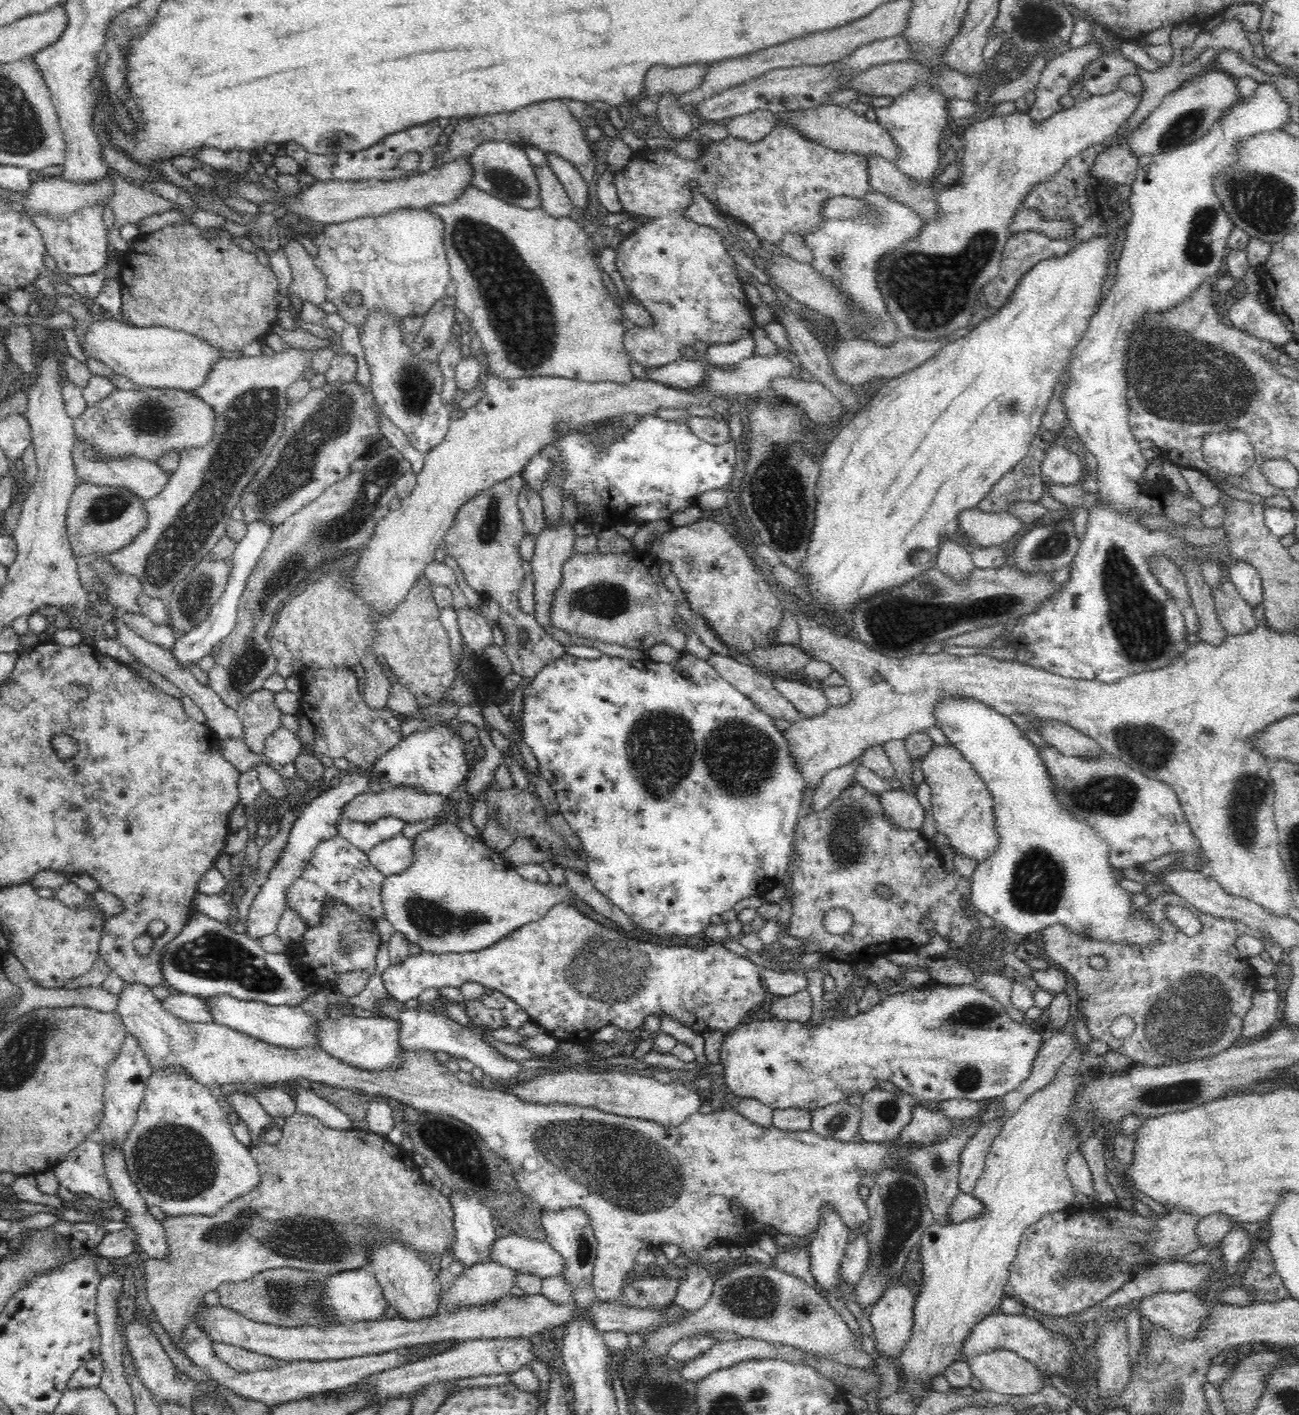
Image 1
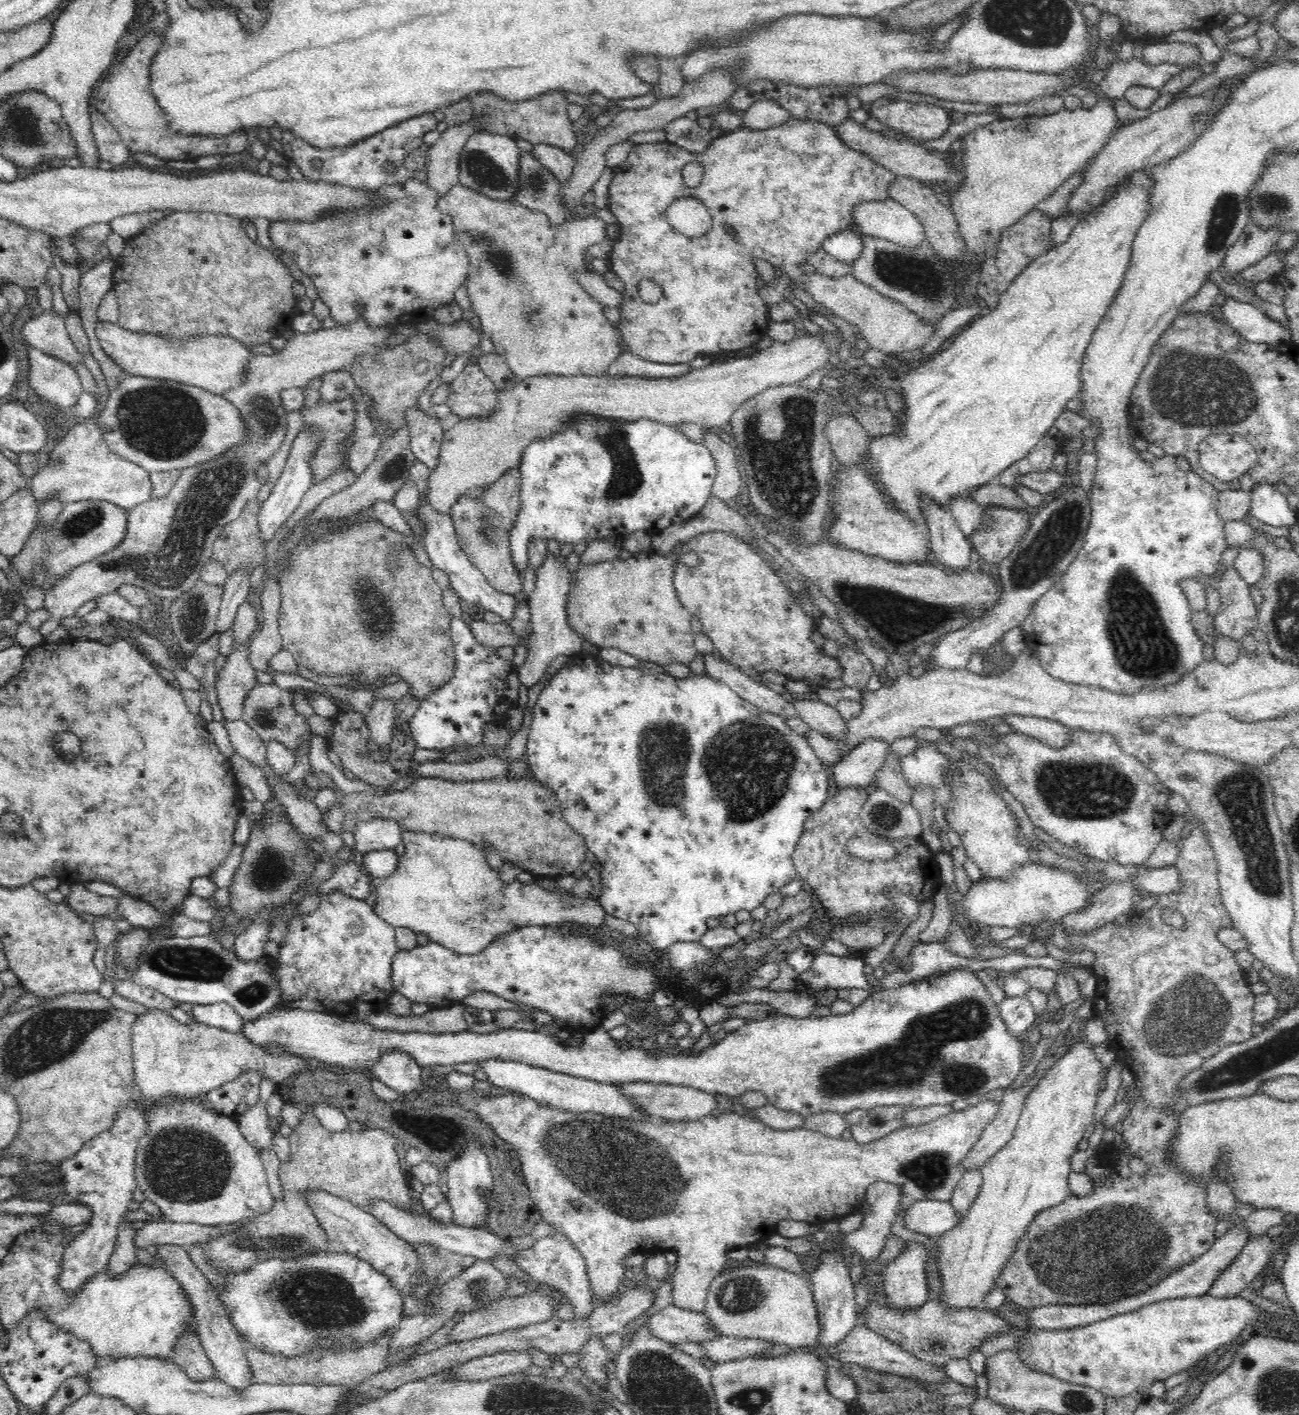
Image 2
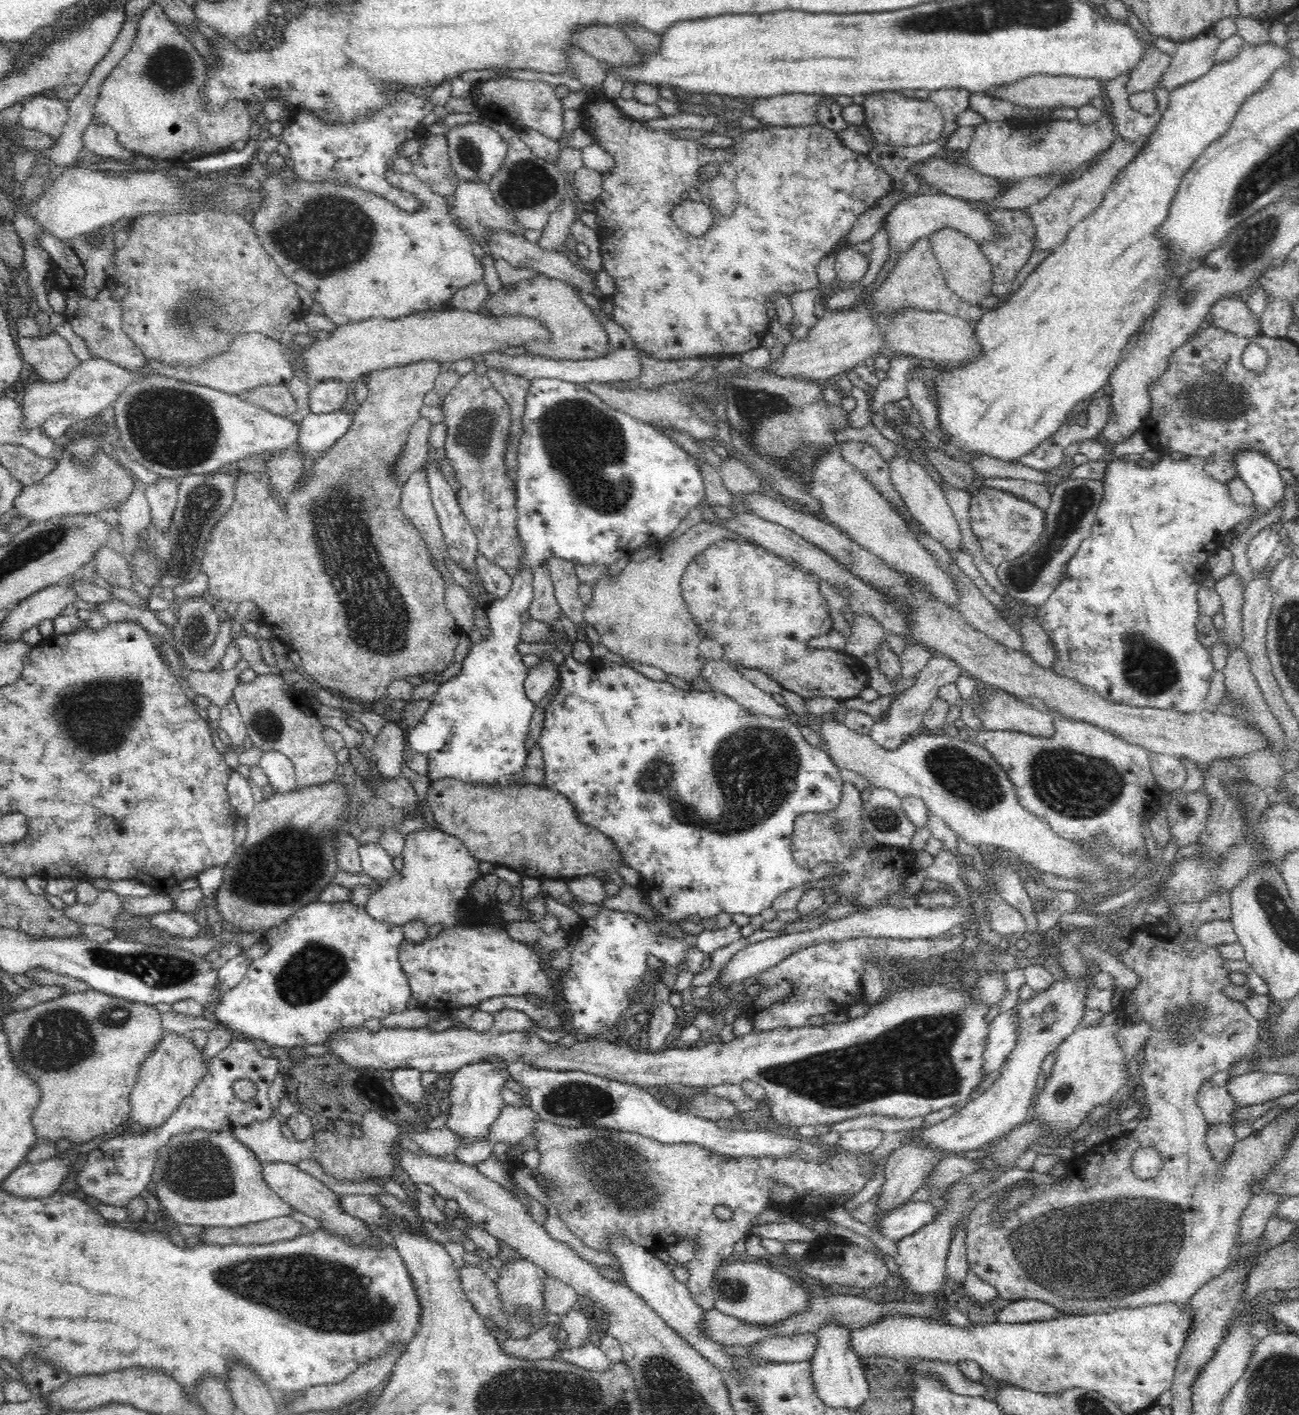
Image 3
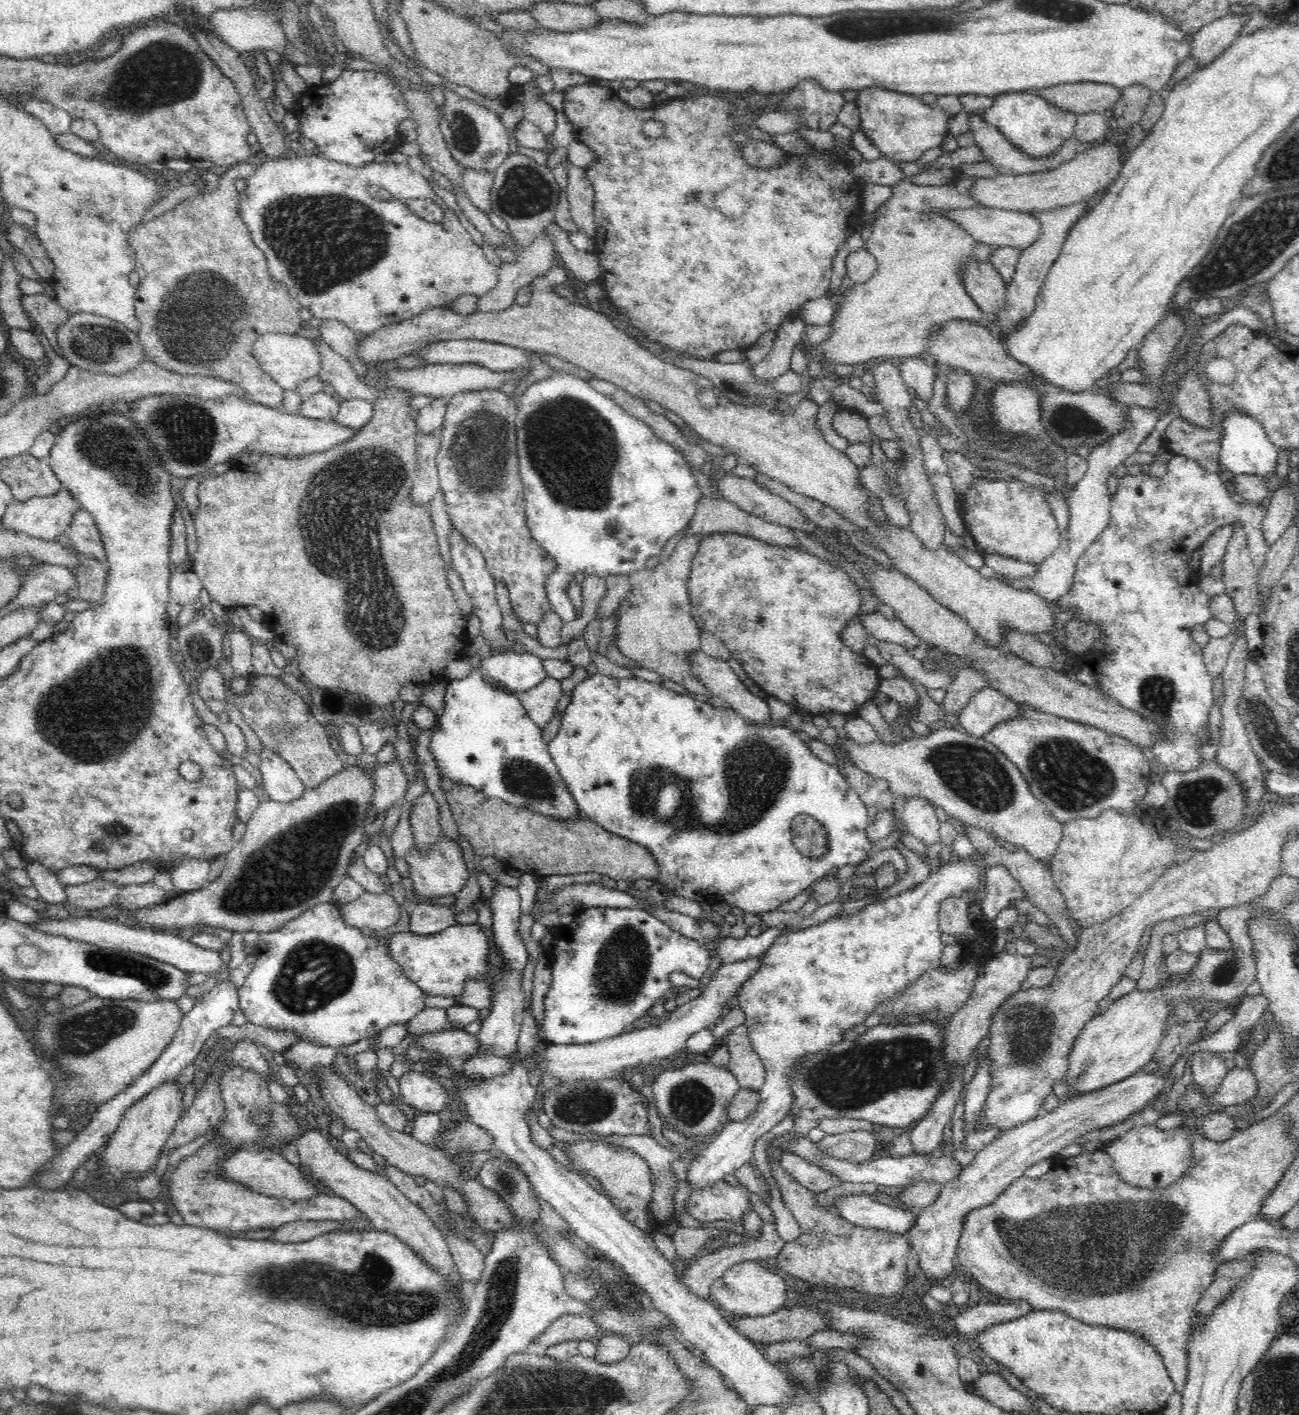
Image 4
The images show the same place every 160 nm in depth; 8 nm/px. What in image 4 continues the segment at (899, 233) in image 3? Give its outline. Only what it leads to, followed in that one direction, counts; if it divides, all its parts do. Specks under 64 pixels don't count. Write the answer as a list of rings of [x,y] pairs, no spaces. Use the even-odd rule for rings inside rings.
[[[984,207],[960,208],[958,210],[944,210],[944,215],[956,221],[964,231],[974,237],[976,241],[997,247],[1028,248],[1034,244],[1042,234],[1042,223],[1034,215],[1027,212],[1018,212],[998,208]]]

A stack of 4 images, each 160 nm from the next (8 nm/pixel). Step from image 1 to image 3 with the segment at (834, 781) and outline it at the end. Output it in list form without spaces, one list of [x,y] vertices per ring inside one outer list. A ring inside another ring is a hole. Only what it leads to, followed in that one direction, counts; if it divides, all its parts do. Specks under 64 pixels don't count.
[[[941,654],[939,657],[932,657],[928,660],[926,668],[918,674],[915,684],[904,692],[900,693],[889,706],[884,720],[875,722],[870,730],[870,736],[876,741],[876,744],[884,749],[895,749],[904,744],[906,734],[917,734],[921,732],[922,720],[924,714],[932,706],[932,703],[938,698],[938,692],[942,686],[956,682],[958,677],[965,674],[960,670],[959,664],[956,664],[951,658]]]

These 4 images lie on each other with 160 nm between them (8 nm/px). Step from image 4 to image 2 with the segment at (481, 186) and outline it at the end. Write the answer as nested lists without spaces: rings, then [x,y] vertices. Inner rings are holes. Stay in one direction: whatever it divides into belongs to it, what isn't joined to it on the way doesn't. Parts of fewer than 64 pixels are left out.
[[[456,185],[450,189],[446,196],[437,199],[437,208],[449,214],[454,219],[454,235],[456,235],[456,243],[460,247],[464,247],[470,255],[470,268],[468,268],[468,282],[466,282],[466,289],[471,298],[470,314],[478,315],[480,317],[481,332],[488,337],[495,347],[496,354],[504,356],[510,370],[520,379],[528,379],[532,376],[541,375],[584,375],[584,376],[605,376],[608,366],[618,360],[618,356],[622,354],[620,343],[622,336],[617,326],[612,325],[604,315],[604,306],[600,305],[595,298],[590,297],[586,291],[577,283],[573,274],[578,271],[583,271],[586,268],[586,254],[588,247],[592,244],[598,244],[606,238],[606,226],[608,224],[601,219],[593,216],[581,218],[575,221],[562,222],[560,226],[552,226],[547,216],[540,211],[530,210],[525,206],[514,204],[511,200],[502,201],[500,199],[493,199],[478,191],[472,190],[464,185]]]

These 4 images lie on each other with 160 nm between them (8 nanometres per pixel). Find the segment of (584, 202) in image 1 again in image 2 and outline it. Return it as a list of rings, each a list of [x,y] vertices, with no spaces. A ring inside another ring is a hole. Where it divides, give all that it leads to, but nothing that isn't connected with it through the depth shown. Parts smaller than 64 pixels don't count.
[[[548,143],[533,144],[532,153],[536,157],[536,160],[539,160],[556,175],[561,184],[568,182],[576,161],[571,154],[568,154],[568,152],[563,151],[556,145]]]

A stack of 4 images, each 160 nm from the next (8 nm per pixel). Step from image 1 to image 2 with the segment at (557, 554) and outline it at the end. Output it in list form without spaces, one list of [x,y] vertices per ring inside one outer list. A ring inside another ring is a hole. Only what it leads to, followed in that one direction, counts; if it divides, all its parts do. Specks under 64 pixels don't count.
[[[558,554],[558,556],[546,556],[546,562],[540,566],[537,574],[536,586],[532,590],[528,605],[531,610],[531,620],[529,624],[532,626],[532,638],[527,642],[527,659],[518,667],[518,677],[521,684],[526,688],[536,686],[543,678],[544,672],[550,668],[552,660],[556,656],[580,653],[583,638],[574,632],[568,625],[568,613],[566,613],[566,602],[568,602],[568,594],[570,594],[572,579],[568,568],[566,568],[566,558]]]

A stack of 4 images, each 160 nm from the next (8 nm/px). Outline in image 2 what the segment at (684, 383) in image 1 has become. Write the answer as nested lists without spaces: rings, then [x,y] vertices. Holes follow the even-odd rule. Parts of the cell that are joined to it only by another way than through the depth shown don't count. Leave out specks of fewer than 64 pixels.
[[[622,352],[618,360],[614,360],[606,375],[608,377],[646,377],[646,378],[674,378],[674,376],[684,376],[691,371],[688,363],[684,365],[659,364],[643,360],[631,352]]]

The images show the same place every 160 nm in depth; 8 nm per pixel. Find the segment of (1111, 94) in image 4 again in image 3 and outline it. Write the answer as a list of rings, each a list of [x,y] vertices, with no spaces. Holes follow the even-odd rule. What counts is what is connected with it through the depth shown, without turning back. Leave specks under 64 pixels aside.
[[[1034,74],[1026,76],[1018,82],[1006,84],[1004,87],[996,87],[986,91],[986,96],[1006,99],[1010,103],[1028,108],[1076,108],[1080,109],[1091,102],[1100,101],[1104,85],[1096,78],[1078,78],[1074,76],[1048,76],[1046,74]]]

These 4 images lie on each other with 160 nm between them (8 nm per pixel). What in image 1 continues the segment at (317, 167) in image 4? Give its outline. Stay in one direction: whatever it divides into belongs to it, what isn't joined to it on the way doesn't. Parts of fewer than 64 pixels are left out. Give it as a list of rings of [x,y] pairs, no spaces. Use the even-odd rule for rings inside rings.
[[[427,207],[401,208],[382,216],[366,216],[348,222],[327,224],[316,236],[316,268],[325,275],[325,301],[338,309],[337,314],[360,327],[373,313],[388,311],[400,319],[424,316],[443,298],[455,297],[444,244],[444,221]],[[359,292],[363,303],[351,307],[344,296]]]

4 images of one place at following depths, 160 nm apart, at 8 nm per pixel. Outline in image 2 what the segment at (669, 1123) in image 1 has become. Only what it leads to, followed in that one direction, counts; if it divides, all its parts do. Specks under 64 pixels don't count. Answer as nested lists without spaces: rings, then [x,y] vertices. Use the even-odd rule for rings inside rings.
[[[630,1082],[630,1084],[614,1084],[620,1087],[638,1107],[642,1107],[648,1115],[658,1120],[693,1121],[704,1120],[716,1108],[714,1093],[704,1092],[694,1087],[674,1084],[654,1084],[653,1082]]]

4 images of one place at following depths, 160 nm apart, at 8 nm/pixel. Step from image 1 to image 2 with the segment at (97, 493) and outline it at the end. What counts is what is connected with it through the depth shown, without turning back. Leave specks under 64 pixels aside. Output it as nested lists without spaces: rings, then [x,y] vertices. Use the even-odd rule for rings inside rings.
[[[80,500],[80,502],[67,503],[53,522],[53,527],[52,525],[49,527],[40,525],[31,532],[21,551],[11,558],[12,568],[25,584],[30,584],[35,580],[33,571],[36,564],[45,566],[48,577],[64,577],[76,566],[90,562],[90,560],[115,549],[126,534],[128,517],[128,509],[120,508],[116,504],[103,500]]]

